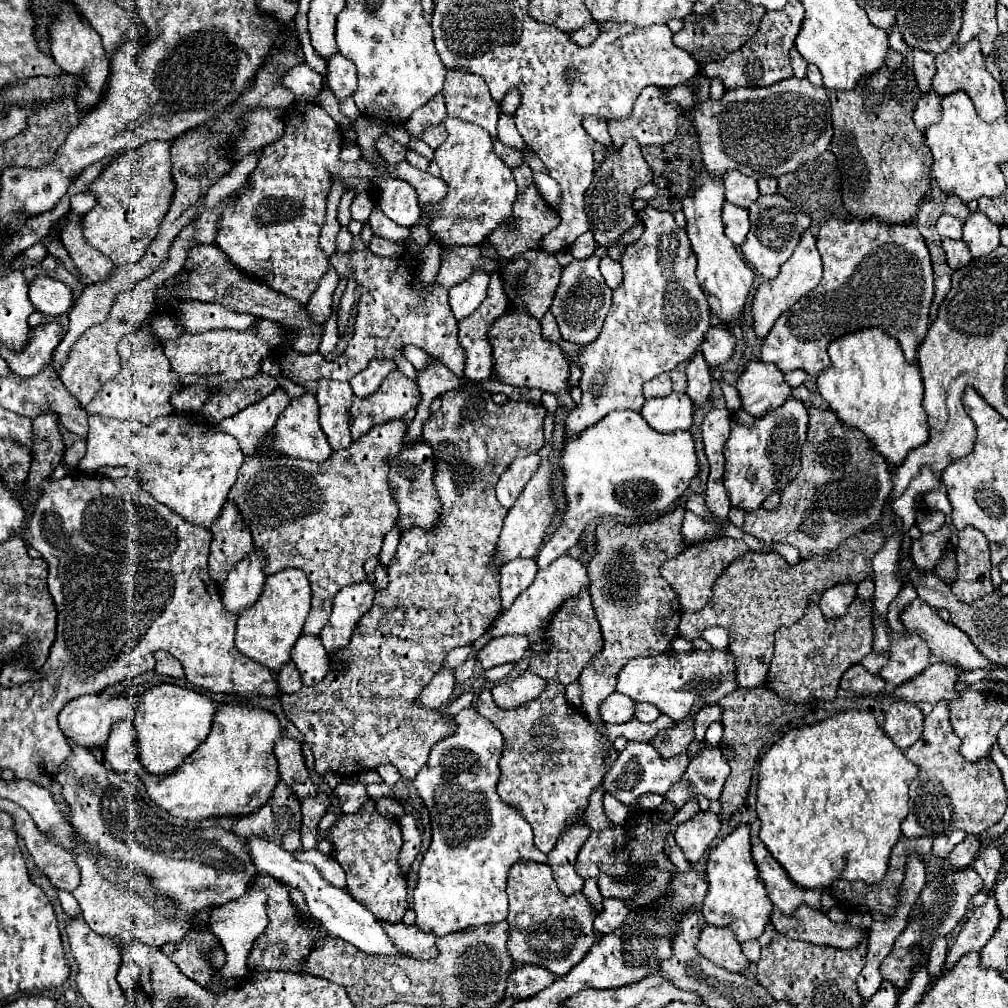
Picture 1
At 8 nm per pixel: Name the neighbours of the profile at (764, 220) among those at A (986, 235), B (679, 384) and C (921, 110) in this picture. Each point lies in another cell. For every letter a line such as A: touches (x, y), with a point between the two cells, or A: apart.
A: apart
B: apart
C: apart

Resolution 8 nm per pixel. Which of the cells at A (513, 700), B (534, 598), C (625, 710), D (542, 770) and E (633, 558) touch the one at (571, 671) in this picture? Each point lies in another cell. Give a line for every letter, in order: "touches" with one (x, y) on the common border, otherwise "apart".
A: touches (537, 675)
B: touches (565, 602)
C: apart
D: touches (557, 681)
E: touches (599, 629)

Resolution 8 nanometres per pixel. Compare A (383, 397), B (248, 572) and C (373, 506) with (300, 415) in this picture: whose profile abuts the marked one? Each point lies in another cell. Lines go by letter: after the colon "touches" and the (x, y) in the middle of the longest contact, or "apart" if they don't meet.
A: apart
B: apart
C: touches (310, 460)

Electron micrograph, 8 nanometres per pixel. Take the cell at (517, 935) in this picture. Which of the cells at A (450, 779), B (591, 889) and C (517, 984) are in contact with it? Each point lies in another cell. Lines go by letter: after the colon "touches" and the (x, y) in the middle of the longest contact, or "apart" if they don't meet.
A: touches (507, 878)
B: touches (589, 903)
C: touches (540, 966)

